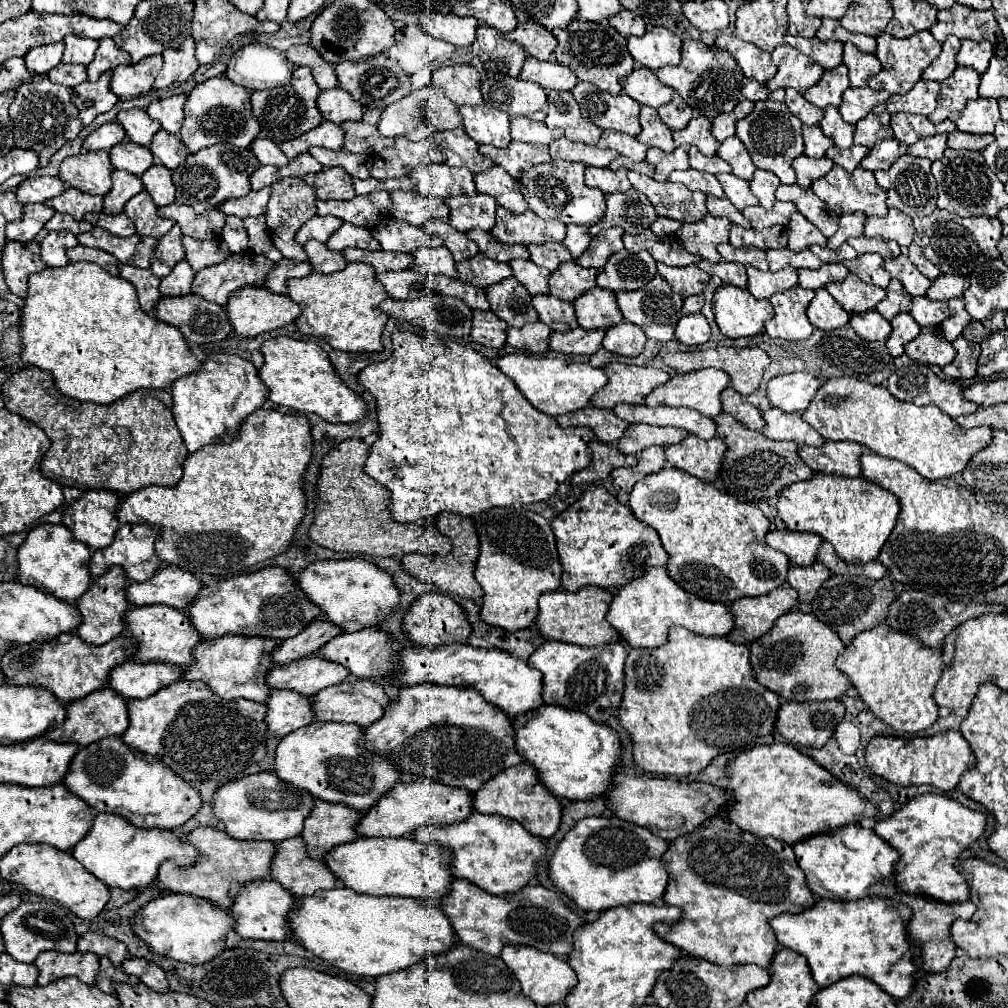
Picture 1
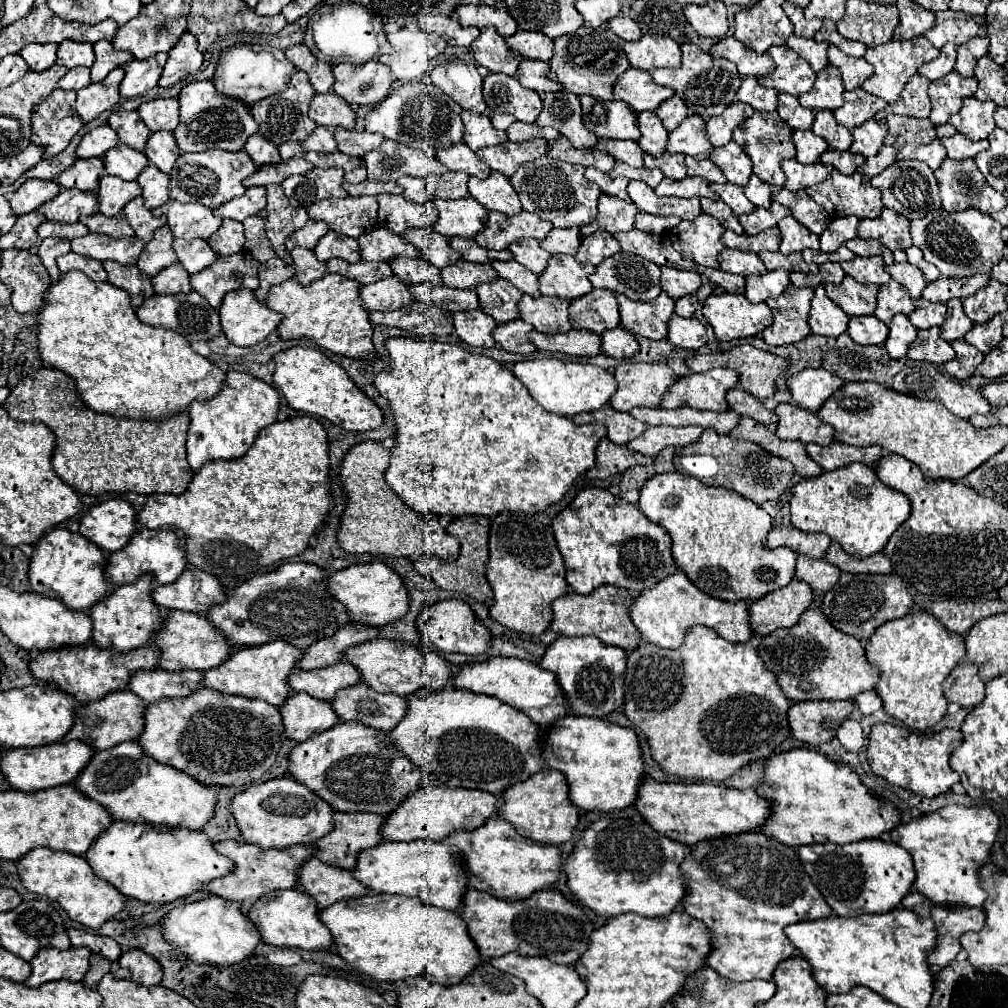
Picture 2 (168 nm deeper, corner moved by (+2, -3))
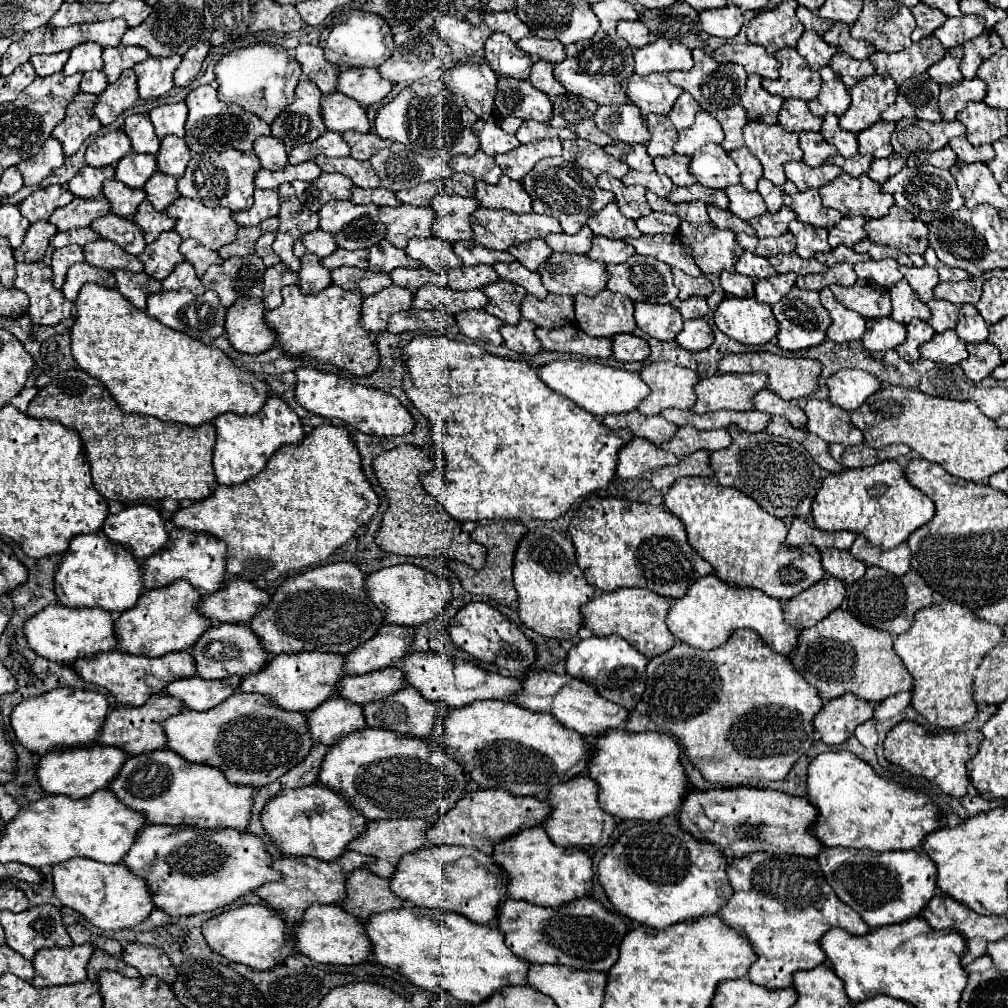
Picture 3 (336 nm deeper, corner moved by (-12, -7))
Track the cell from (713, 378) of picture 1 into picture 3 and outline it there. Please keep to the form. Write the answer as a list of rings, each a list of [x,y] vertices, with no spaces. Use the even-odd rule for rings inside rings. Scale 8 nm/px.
[[[718,373],[714,377],[700,379],[696,385],[698,401],[692,411],[710,413],[718,409],[754,409],[754,395],[766,385],[768,375],[764,373]]]

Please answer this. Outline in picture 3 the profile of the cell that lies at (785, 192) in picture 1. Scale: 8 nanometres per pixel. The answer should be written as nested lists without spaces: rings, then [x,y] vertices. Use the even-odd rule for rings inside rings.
[[[808,189],[800,191],[796,195],[786,195],[784,193],[784,205],[792,207],[802,223],[810,223],[816,227],[830,229],[840,223],[842,215],[836,209],[824,207],[822,199],[818,195],[818,189]]]

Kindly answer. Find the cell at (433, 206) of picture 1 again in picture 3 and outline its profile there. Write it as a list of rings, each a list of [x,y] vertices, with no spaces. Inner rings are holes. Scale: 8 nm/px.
[[[398,205],[398,207],[380,207],[380,219],[386,225],[386,241],[394,247],[404,249],[406,241],[414,237],[430,237],[434,211],[432,207],[412,207],[412,205]]]

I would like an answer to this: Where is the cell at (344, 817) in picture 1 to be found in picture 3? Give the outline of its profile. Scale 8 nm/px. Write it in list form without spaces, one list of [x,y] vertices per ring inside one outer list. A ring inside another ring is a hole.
[[[384,819],[384,821],[368,821],[366,825],[366,833],[360,835],[358,839],[354,839],[350,843],[350,849],[352,851],[358,851],[358,853],[364,853],[364,855],[370,855],[370,857],[376,857],[376,863],[372,863],[370,869],[372,873],[380,875],[380,877],[392,877],[394,871],[396,871],[396,865],[398,861],[406,855],[406,853],[414,853],[418,849],[424,849],[428,845],[428,837],[426,837],[426,831],[432,827],[430,821],[424,821],[424,819]]]

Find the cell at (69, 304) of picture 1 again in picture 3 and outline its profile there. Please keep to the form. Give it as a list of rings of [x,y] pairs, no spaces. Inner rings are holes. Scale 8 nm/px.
[[[88,283],[80,289],[74,305],[78,309],[78,317],[70,329],[74,361],[106,385],[122,411],[200,427],[224,413],[256,415],[264,407],[268,399],[264,379],[238,369],[220,349],[152,319],[116,289]]]

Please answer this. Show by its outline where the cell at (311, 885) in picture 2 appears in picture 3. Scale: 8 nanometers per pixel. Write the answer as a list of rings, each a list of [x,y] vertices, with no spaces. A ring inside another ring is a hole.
[[[358,869],[348,875],[346,881],[348,899],[342,909],[356,915],[360,921],[368,921],[382,911],[394,911],[404,907],[404,901],[390,889],[390,879],[372,875],[368,869]]]

